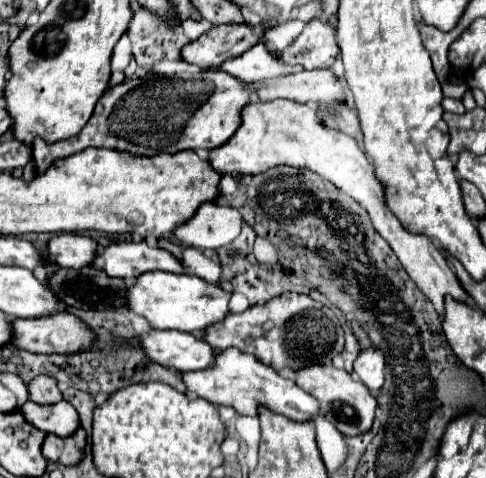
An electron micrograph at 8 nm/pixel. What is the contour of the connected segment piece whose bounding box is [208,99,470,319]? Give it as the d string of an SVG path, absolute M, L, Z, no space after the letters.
M288 99L246 105L242 111L242 125L236 135L228 143L224 143L224 147L210 151L208 159L220 173L264 173L266 169L282 163L298 169L306 167L316 171L368 211L374 229L388 241L404 271L432 301L440 319L444 319L444 299L448 295L460 303L470 303L468 293L460 285L456 273L452 271L452 265L444 259L444 253L428 237L404 231L404 227L400 227L400 221L396 221L396 217L390 213L384 203L382 185L374 177L372 163L364 155L364 151L360 151L360 145L352 137L344 135L340 129L328 127L320 119L320 113L314 105L304 105Z

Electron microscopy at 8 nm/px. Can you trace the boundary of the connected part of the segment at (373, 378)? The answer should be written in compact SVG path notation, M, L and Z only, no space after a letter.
M366 349L354 361L354 373L370 389L378 391L384 385L384 355L378 349Z

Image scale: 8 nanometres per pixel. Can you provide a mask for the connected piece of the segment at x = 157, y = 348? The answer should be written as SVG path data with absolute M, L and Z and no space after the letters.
M150 331L140 339L140 347L152 361L180 373L204 371L216 357L202 335L184 331Z

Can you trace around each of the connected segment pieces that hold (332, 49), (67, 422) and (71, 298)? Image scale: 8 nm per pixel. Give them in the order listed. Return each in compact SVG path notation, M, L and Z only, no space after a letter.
M310 21L304 31L294 39L294 43L290 47L286 47L284 51L280 51L280 63L288 65L288 67L304 67L304 69L328 69L334 61L338 53L338 45L336 45L336 33L334 27L328 23L320 23L320 21Z
M28 401L20 411L36 429L44 433L54 433L58 437L68 437L80 427L78 413L68 401L60 401L48 407Z
M82 267L82 269L60 269L48 281L48 287L60 297L60 301L68 307L78 309L92 309L92 311L106 311L106 309L128 309L128 283L124 279L112 279L104 275L104 271L96 271L96 267Z

